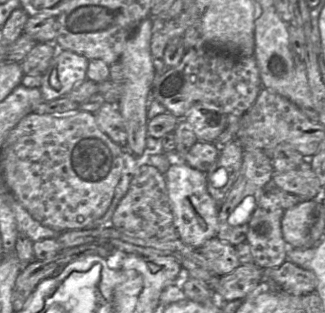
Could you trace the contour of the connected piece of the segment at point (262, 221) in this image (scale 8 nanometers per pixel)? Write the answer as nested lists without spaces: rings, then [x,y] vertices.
[[[267,192],[257,200],[256,207],[248,221],[246,243],[252,250],[254,263],[262,269],[281,266],[287,259],[289,245],[283,238],[281,220],[285,210],[276,204]]]

